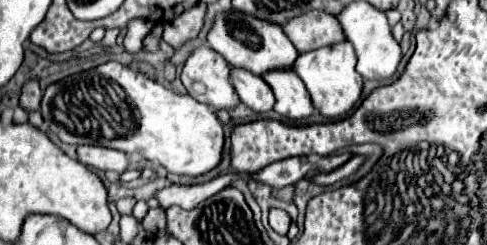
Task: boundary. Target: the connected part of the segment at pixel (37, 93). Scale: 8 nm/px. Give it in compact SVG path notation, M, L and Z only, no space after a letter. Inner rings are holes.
M29 80L23 84L21 88L21 106L31 112L31 110L39 110L41 104L41 88L37 80Z

